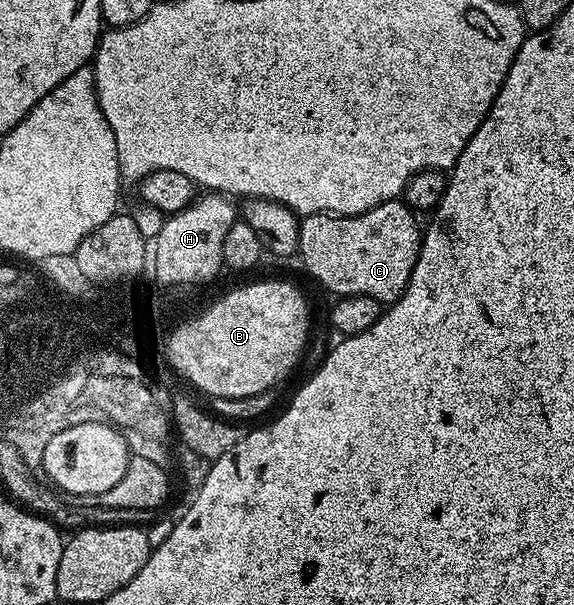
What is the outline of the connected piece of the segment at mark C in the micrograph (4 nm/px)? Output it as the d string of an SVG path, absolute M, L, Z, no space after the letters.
M403 199L387 200L357 216L333 216L327 212L319 212L300 220L300 246L298 257L304 268L324 288L341 296L369 296L387 306L406 290L410 282L410 274L418 262L421 225L416 225L417 213L409 208Z

